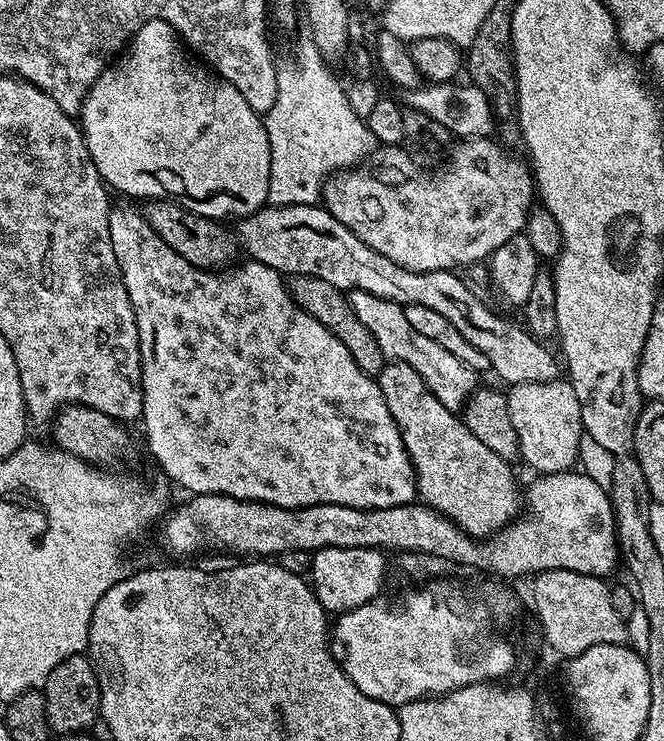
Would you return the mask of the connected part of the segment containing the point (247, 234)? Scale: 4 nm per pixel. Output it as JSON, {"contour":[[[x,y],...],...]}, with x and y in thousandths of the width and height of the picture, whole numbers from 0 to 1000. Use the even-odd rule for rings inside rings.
{"contour":[[[423,275],[420,278],[399,278],[395,281],[390,281],[387,286],[378,286],[373,291],[366,293],[360,298],[361,302],[361,313],[358,312],[358,329],[363,336],[367,335],[370,339],[375,340],[378,350],[384,352],[384,355],[389,356],[399,356],[401,359],[407,359],[410,363],[413,363],[414,367],[423,368],[423,370],[432,370],[435,374],[441,372],[471,372],[473,375],[485,375],[485,381],[497,381],[497,386],[503,386],[505,389],[514,390],[514,391],[535,391],[539,394],[556,394],[557,397],[563,397],[569,402],[581,402],[587,408],[593,408],[595,410],[607,410],[610,413],[616,410],[622,410],[623,413],[642,413],[646,418],[660,418],[660,424],[666,424],[666,429],[672,429],[675,433],[678,433],[678,440],[684,440],[684,445],[690,445],[690,451],[696,451],[696,456],[702,456],[702,462],[708,462],[708,467],[714,467],[718,470],[718,472],[726,472],[726,478],[732,478],[732,483],[738,483],[738,498],[742,503],[748,502],[750,506],[755,507],[756,511],[761,513],[761,520],[770,521],[774,518],[791,518],[792,516],[828,516],[830,513],[839,511],[845,506],[846,497],[845,493],[840,490],[839,482],[834,479],[831,482],[831,475],[828,471],[825,471],[827,466],[824,463],[815,462],[812,459],[804,457],[800,451],[795,448],[794,441],[785,440],[782,436],[770,437],[765,432],[758,432],[756,428],[752,426],[747,421],[739,421],[738,417],[735,417],[736,412],[730,408],[721,406],[720,402],[714,401],[711,397],[708,397],[706,391],[702,391],[702,386],[696,383],[696,381],[691,378],[688,368],[685,366],[676,364],[673,367],[625,367],[623,364],[611,364],[605,359],[599,359],[599,354],[587,354],[587,348],[581,348],[581,343],[569,343],[569,337],[557,337],[557,332],[551,332],[551,327],[545,327],[545,321],[539,321],[532,313],[529,313],[523,305],[520,305],[515,300],[509,300],[509,294],[503,294],[498,291],[494,286],[494,282],[486,278],[477,278],[476,275]]]}

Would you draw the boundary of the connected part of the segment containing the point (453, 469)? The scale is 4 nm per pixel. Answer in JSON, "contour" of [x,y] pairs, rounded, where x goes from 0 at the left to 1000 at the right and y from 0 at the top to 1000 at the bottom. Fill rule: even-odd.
{"contour":[[[598,486],[580,490],[578,498],[572,501],[569,517],[575,526],[575,537],[581,537],[581,548],[599,575],[599,580],[605,588],[605,596],[614,609],[614,617],[620,621],[620,628],[627,636],[627,663],[637,679],[652,686],[657,691],[664,691],[675,702],[682,702],[699,719],[712,726],[739,726],[748,718],[755,718],[756,714],[764,713],[779,696],[785,695],[786,659],[777,655],[777,642],[771,638],[773,628],[767,622],[758,621],[750,613],[744,613],[744,607],[738,607],[738,602],[730,602],[727,596],[720,596],[720,591],[714,591],[714,586],[708,586],[708,580],[699,572],[697,565],[688,557],[672,553],[672,548],[666,548],[666,543],[660,543],[660,537],[654,537],[651,528],[636,516],[636,510],[620,494],[611,494],[608,489],[599,489]]]}

